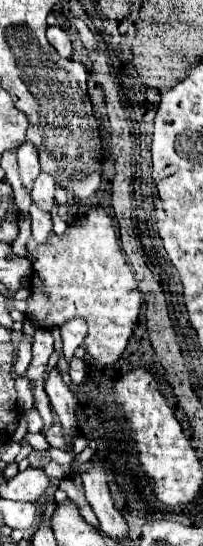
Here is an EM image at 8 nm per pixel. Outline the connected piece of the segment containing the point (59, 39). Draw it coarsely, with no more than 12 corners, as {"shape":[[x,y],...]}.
{"shape":[[59,25],[47,29],[47,39],[61,57],[73,53],[69,35]]}

